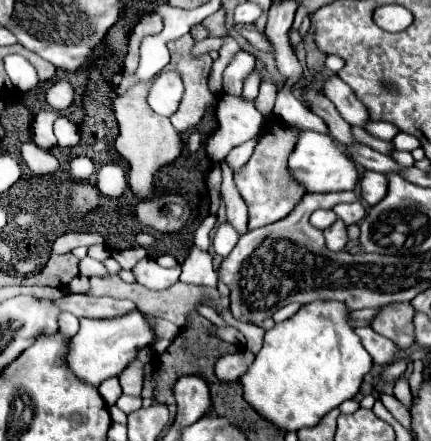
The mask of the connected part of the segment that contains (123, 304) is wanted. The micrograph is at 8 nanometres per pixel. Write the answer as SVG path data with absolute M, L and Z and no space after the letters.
M66 294L56 300L64 312L72 312L78 318L116 318L128 314L136 308L130 300L116 300L108 296L88 296L88 294Z

